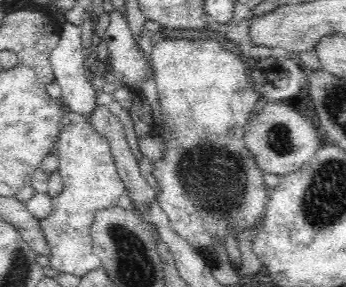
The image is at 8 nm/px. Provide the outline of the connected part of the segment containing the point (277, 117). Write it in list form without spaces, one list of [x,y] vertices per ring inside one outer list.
[[[264,103],[262,109],[249,118],[243,138],[262,173],[279,177],[295,173],[316,155],[323,138],[304,117],[292,105]]]

